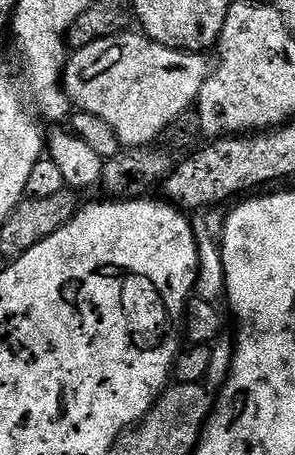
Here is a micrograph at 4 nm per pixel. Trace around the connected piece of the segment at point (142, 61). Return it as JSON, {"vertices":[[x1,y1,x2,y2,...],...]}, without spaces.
{"vertices":[[121,30,115,36,101,38,89,46,78,49,67,61,66,69,62,75,62,85,66,89,67,96,71,99,71,103,73,103,74,107,80,112,95,114,97,118,104,120,104,122,115,131,115,137,119,139,120,145,128,148,141,148,154,145,156,141,160,139,166,127,169,126,178,115,192,111,193,105,198,101,201,86,205,86,205,82,211,77,213,64,212,61,209,62,206,60,208,57,202,52,178,52,176,48,166,48,157,42,153,42,148,36,142,35,138,31,135,31,136,33,127,31,131,30]]}

